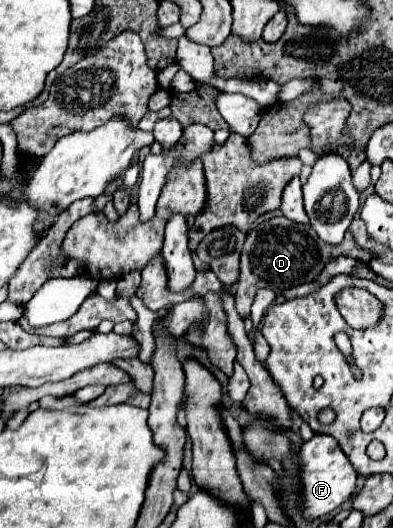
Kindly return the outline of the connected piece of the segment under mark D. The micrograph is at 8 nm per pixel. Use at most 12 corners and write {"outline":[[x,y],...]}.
{"outline":[[272,217],[248,233],[236,311],[258,289],[310,283],[338,255],[368,263],[350,231],[324,243],[310,225]]}

